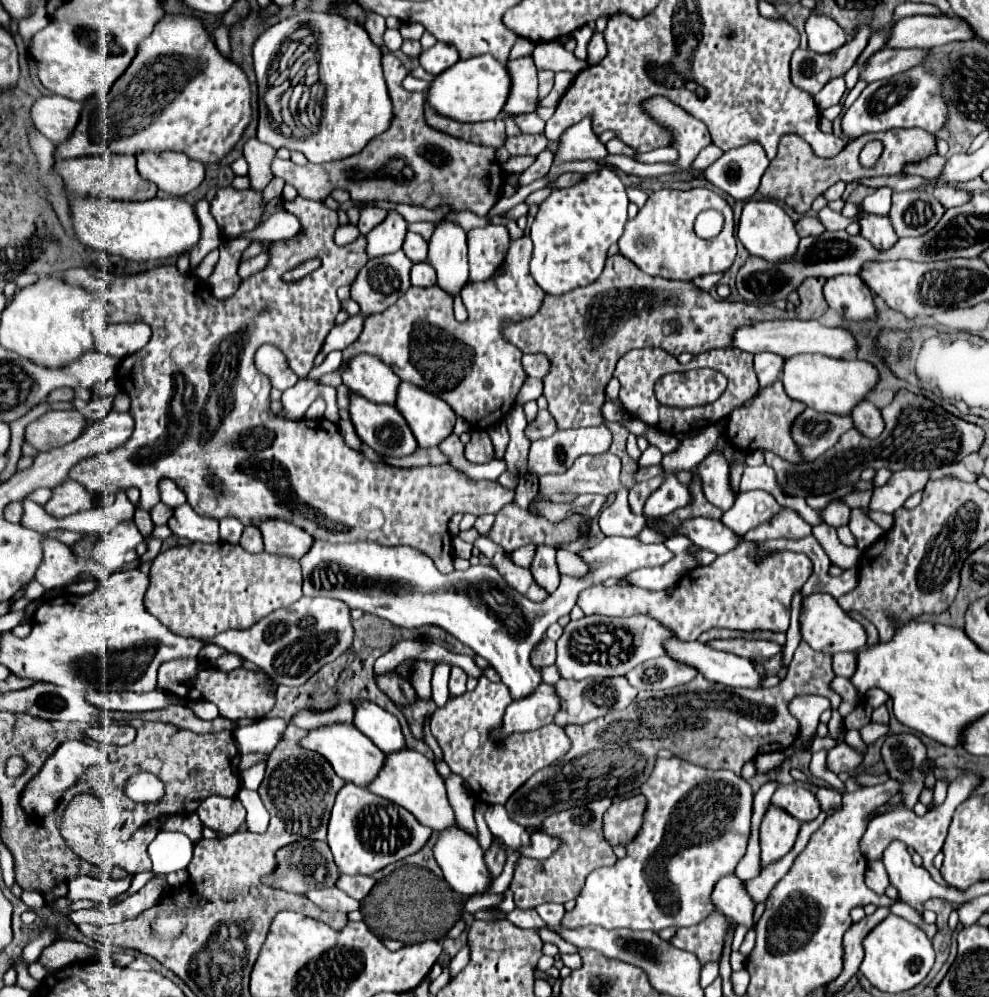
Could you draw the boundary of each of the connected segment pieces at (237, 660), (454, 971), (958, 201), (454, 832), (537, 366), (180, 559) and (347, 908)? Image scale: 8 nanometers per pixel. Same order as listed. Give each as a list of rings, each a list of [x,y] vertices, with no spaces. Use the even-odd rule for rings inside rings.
[[[233,652],[231,654],[225,654],[221,658],[215,660],[215,666],[219,670],[233,670],[233,668],[239,668],[241,666],[241,656],[235,656]]]
[[[466,944],[458,954],[451,960],[449,967],[451,970],[451,978],[457,975],[467,964],[470,960],[470,950],[468,944]]]
[[[939,186],[933,190],[933,196],[945,206],[945,208],[953,208],[953,206],[961,206],[965,204],[973,194],[955,186]]]
[[[449,828],[449,830],[441,832],[433,854],[435,854],[437,864],[443,870],[443,878],[447,880],[447,884],[455,892],[459,892],[463,896],[481,896],[481,894],[485,894],[489,890],[493,878],[491,878],[491,872],[489,872],[489,868],[485,864],[483,848],[479,846],[479,842],[471,834],[459,830],[459,828]]]
[[[542,353],[524,354],[521,363],[527,375],[533,378],[544,378],[550,368],[549,360]]]
[[[191,542],[179,550],[161,552],[151,562],[145,608],[179,636],[211,640],[227,630],[251,628],[267,614],[289,608],[299,598],[301,568],[297,560],[267,552],[249,554],[239,544]]]
[[[335,886],[325,888],[325,890],[313,890],[307,894],[307,898],[323,910],[337,910],[337,912],[345,912],[345,914],[359,910],[359,902],[353,900],[351,896],[345,896],[345,892],[341,892]]]

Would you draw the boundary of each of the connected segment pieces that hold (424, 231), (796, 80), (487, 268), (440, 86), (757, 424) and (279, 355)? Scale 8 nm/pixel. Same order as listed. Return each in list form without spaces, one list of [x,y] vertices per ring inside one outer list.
[[[413,222],[413,224],[409,224],[409,230],[421,234],[425,240],[429,240],[429,236],[433,234],[433,222]]]
[[[859,28],[857,36],[831,54],[817,54],[797,48],[791,58],[791,80],[797,88],[817,94],[829,80],[845,76],[869,42],[869,28]]]
[[[489,224],[485,228],[475,228],[467,232],[469,244],[469,280],[487,280],[505,260],[511,238],[509,230],[499,224]]]
[[[475,56],[459,60],[445,72],[437,74],[425,92],[425,102],[441,116],[457,122],[485,122],[499,116],[509,94],[509,74],[505,64],[493,60],[493,56]]]
[[[771,384],[769,388],[761,390],[761,394],[753,400],[751,406],[733,410],[733,414],[729,414],[727,440],[733,448],[739,448],[745,454],[749,454],[757,448],[765,448],[789,462],[801,462],[801,456],[797,456],[797,448],[793,446],[793,440],[789,436],[789,424],[795,420],[795,416],[801,410],[805,410],[805,406],[801,402],[789,398],[787,392],[783,390],[783,384]]]
[[[262,345],[255,353],[256,368],[266,374],[271,385],[281,391],[291,388],[298,381],[298,376],[289,368],[284,354],[272,345]]]

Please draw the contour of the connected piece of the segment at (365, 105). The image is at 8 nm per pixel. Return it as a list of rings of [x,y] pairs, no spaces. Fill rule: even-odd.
[[[305,8],[301,12],[295,12],[293,16],[287,16],[279,20],[277,24],[271,24],[265,32],[261,32],[253,44],[253,62],[255,62],[255,74],[259,82],[259,126],[257,126],[257,138],[265,144],[271,144],[273,148],[289,148],[299,150],[307,156],[309,162],[321,164],[329,160],[341,160],[345,156],[353,156],[365,148],[365,144],[373,138],[385,132],[389,128],[391,120],[391,100],[387,94],[387,86],[383,80],[381,70],[381,58],[383,52],[373,44],[371,36],[365,32],[361,24],[355,24],[353,20],[329,12],[317,12],[311,8]],[[301,24],[307,24],[317,32],[319,40],[319,80],[325,86],[325,100],[323,100],[323,116],[319,120],[319,130],[307,138],[293,138],[281,134],[281,130],[273,128],[273,120],[269,116],[269,108],[263,100],[267,92],[267,72],[271,62],[275,60],[281,44],[293,34]]]

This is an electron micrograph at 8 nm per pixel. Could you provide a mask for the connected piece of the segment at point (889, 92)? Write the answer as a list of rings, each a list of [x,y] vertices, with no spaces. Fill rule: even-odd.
[[[915,66],[889,80],[867,84],[865,90],[859,94],[859,98],[851,104],[851,108],[841,116],[841,130],[847,140],[859,138],[861,134],[867,134],[867,132],[881,132],[891,128],[913,128],[913,126],[919,126],[933,134],[945,124],[945,116],[947,116],[947,104],[941,92],[941,80],[925,72],[925,68]]]

